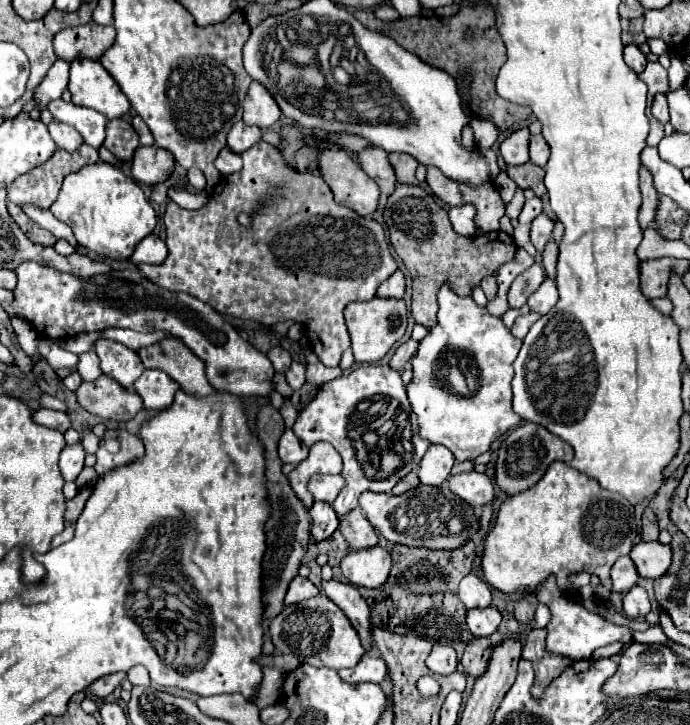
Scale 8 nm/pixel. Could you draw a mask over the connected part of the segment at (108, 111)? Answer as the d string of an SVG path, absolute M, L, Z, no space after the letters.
M78 58L70 66L72 104L98 110L112 118L122 118L130 110L130 102L98 60Z

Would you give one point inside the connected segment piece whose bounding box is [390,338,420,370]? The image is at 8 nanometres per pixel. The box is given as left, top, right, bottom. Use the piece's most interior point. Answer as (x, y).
(405, 351)

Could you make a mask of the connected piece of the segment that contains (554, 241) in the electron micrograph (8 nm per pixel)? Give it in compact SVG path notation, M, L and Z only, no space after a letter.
M554 220L554 230L552 230L552 236L542 252L542 266L546 270L546 274L550 278L556 276L556 256L558 256L558 244L562 240L562 234L564 234L564 228L562 228L562 222L560 220Z

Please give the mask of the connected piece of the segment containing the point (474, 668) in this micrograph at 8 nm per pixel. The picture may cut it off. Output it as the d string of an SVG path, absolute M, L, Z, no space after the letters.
M497 631L492 636L488 638L474 638L464 654L462 654L462 666L466 670L466 674L470 674L472 678L480 678L486 668L488 668L488 662L490 662L490 656L492 656L492 648L502 644L504 636L518 636L518 634L513 634L509 632Z

